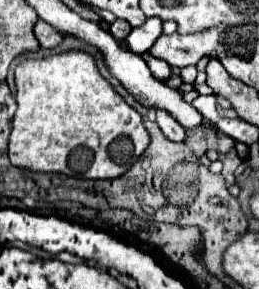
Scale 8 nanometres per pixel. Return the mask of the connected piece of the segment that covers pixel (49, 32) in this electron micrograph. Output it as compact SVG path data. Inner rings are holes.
M41 19L35 25L35 37L41 43L41 47L45 47L45 49L55 49L63 41L63 35Z

